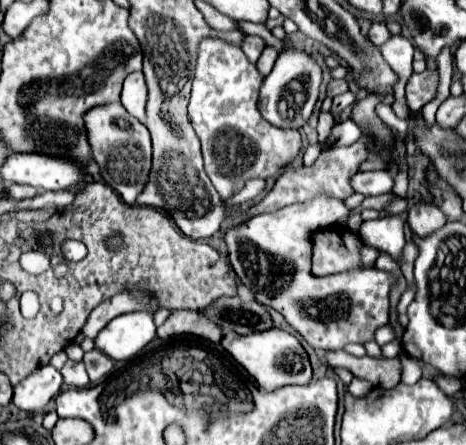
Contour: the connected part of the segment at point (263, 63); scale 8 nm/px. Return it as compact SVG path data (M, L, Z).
M264 48L264 52L262 52L262 56L258 58L258 62L256 62L256 68L258 68L258 72L262 74L262 76L266 76L270 70L272 70L272 66L274 66L274 60L276 60L276 50L272 50L272 48Z

